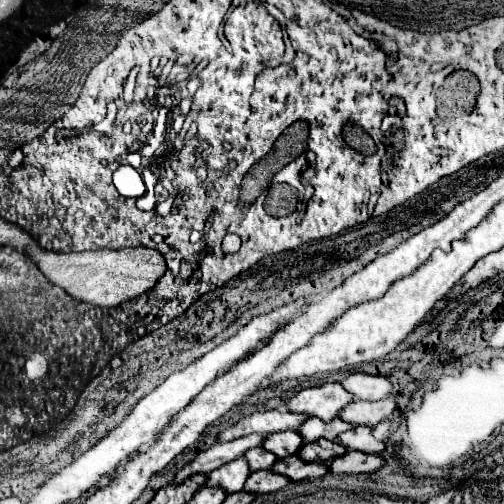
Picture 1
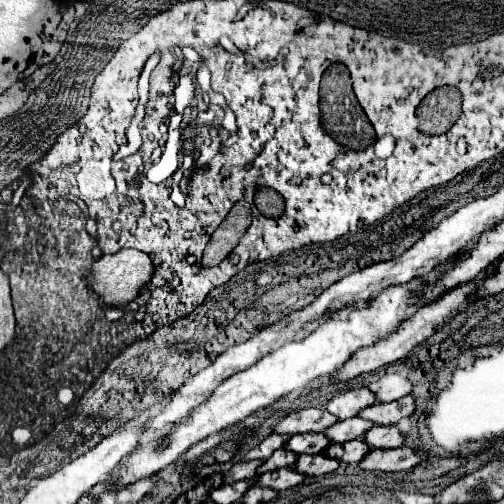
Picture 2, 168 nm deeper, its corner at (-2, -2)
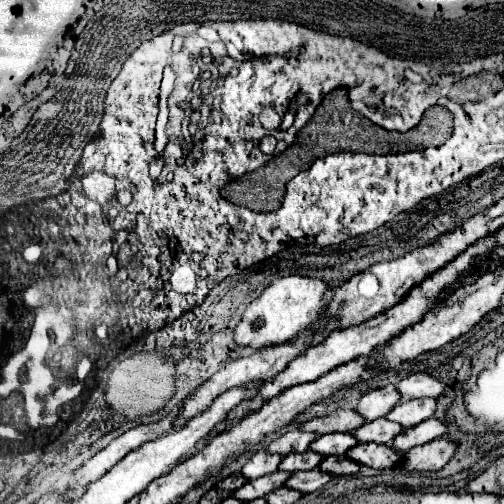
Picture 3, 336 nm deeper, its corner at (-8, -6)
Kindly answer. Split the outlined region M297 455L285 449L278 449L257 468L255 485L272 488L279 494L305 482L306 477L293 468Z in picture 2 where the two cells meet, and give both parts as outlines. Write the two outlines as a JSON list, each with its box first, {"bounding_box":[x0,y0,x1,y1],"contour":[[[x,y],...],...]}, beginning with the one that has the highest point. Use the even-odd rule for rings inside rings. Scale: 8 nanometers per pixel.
[{"bounding_box":[257,449,297,476],"contour":[[[278,449],[257,468],[257,476],[262,476],[265,472],[273,472],[274,470],[278,470],[278,468],[293,467],[296,458],[297,455],[294,452]]]},{"bounding_box":[255,467,306,494],"contour":[[[293,467],[278,468],[273,472],[265,472],[262,476],[257,476],[255,485],[259,487],[272,488],[279,494],[305,482],[306,477],[300,474]]]}]

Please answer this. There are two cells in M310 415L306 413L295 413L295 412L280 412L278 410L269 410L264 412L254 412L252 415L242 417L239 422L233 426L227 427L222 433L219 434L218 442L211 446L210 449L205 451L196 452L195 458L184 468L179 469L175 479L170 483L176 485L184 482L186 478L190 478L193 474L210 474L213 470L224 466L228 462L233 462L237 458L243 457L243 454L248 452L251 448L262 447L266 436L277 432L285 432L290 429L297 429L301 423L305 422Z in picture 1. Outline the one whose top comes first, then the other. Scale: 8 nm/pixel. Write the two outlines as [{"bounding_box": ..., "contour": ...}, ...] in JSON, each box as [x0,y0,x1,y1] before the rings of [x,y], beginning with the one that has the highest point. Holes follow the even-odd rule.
[{"bounding_box":[217,411,310,442],"contour":[[[257,411],[250,416],[242,417],[237,424],[227,427],[227,429],[219,434],[217,440],[220,442],[227,442],[253,433],[266,437],[273,433],[297,429],[297,427],[299,427],[301,423],[304,423],[305,419],[309,417],[310,415],[306,413],[295,413],[290,411]]]},{"bounding_box":[170,433,265,484],"contour":[[[253,433],[232,441],[218,441],[210,449],[205,451],[199,450],[194,454],[195,458],[188,465],[179,469],[175,479],[170,484],[180,484],[193,474],[210,474],[210,472],[220,468],[220,466],[243,457],[243,454],[251,448],[262,447],[264,439],[265,436]]]}]

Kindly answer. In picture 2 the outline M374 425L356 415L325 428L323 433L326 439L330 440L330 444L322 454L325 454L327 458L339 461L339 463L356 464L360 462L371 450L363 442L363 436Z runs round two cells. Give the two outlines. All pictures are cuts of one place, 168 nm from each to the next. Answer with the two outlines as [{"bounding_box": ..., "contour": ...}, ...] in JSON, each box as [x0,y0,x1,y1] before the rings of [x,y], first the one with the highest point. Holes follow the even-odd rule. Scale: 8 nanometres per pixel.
[{"bounding_box":[323,415,374,444],"contour":[[[356,415],[334,423],[329,428],[325,428],[323,433],[326,439],[330,440],[330,443],[342,444],[343,442],[349,442],[349,440],[363,439],[365,432],[372,429],[374,425]]]},{"bounding_box":[322,439,371,464],"contour":[[[363,439],[349,440],[349,442],[330,443],[328,448],[322,452],[327,458],[348,464],[356,464],[371,450]]]}]

